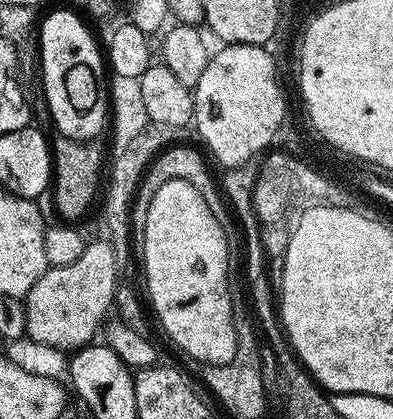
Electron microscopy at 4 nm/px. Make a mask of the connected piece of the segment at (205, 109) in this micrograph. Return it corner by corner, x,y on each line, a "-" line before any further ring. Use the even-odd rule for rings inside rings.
230,44
219,50
217,56
215,53
209,59
194,89
194,128
200,131
205,146
212,151
211,159
216,159
224,168
233,168
246,162
246,158
259,157
269,147
267,144
275,141
275,132
286,115
286,109
280,84
276,81
273,53
268,53
267,47

